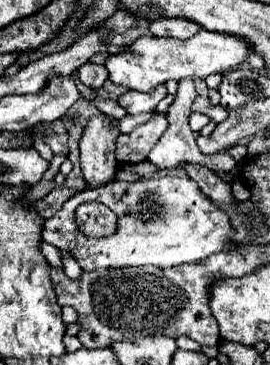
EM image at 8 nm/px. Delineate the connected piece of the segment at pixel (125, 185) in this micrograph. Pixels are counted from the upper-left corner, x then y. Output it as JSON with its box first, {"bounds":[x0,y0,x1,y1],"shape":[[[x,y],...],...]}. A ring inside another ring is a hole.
{"bounds":[44,176,234,272],"shape":[[[160,176],[160,178],[144,178],[138,182],[108,182],[106,186],[98,188],[86,188],[78,192],[74,198],[70,198],[62,210],[46,220],[44,238],[48,244],[56,246],[60,252],[70,252],[74,260],[80,264],[84,272],[100,270],[100,268],[122,268],[122,266],[158,266],[158,268],[170,268],[180,266],[184,262],[200,262],[216,252],[224,250],[224,244],[234,238],[234,230],[228,222],[226,212],[222,212],[218,206],[208,200],[198,184],[194,180],[188,180],[188,176]],[[84,202],[102,202],[116,214],[116,232],[104,238],[86,238],[78,226],[74,224],[74,212]]]}

